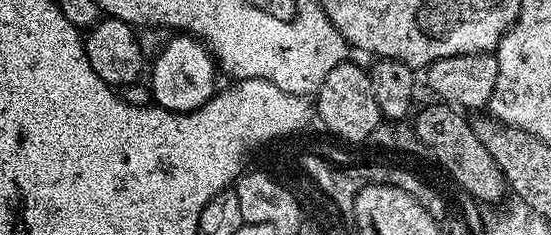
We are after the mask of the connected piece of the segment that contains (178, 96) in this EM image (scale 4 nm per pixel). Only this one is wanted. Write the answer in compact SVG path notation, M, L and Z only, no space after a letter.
M174 36L170 43L158 54L154 67L148 70L148 85L153 94L153 101L160 104L166 110L175 110L178 114L186 114L189 110L201 111L203 104L216 93L214 86L214 70L216 74L216 62L209 49L193 36Z

